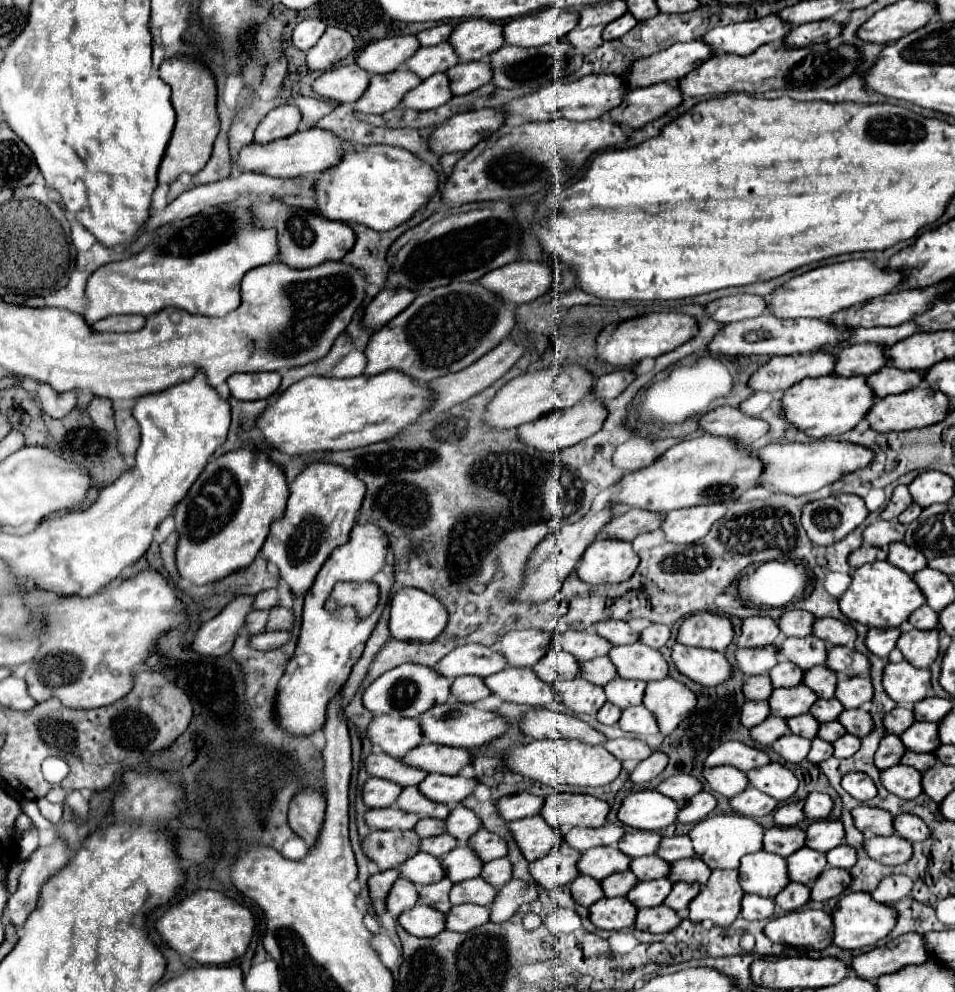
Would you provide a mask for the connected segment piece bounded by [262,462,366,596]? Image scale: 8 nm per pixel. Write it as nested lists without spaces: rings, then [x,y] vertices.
[[[326,462],[308,464],[290,484],[290,498],[284,516],[272,522],[262,552],[268,562],[278,566],[280,578],[294,594],[304,596],[332,550],[348,540],[364,494],[366,486],[352,472]]]

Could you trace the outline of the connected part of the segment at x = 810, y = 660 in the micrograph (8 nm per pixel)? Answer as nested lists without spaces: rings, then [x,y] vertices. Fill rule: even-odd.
[[[814,634],[806,638],[786,638],[782,654],[802,670],[808,670],[816,664],[826,664],[826,642],[818,640]]]

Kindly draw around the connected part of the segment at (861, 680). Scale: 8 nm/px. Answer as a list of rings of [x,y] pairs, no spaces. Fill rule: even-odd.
[[[856,676],[856,678],[842,678],[836,686],[834,694],[844,708],[860,708],[862,704],[870,702],[874,698],[872,680],[868,676]]]

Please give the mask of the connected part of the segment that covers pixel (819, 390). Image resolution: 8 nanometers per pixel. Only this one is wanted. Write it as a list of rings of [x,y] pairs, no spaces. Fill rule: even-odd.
[[[820,376],[820,378],[806,378],[786,390],[782,400],[782,412],[788,422],[804,430],[812,438],[828,438],[844,434],[856,428],[862,420],[866,420],[866,412],[874,406],[874,390],[866,384],[868,378],[864,376]]]

